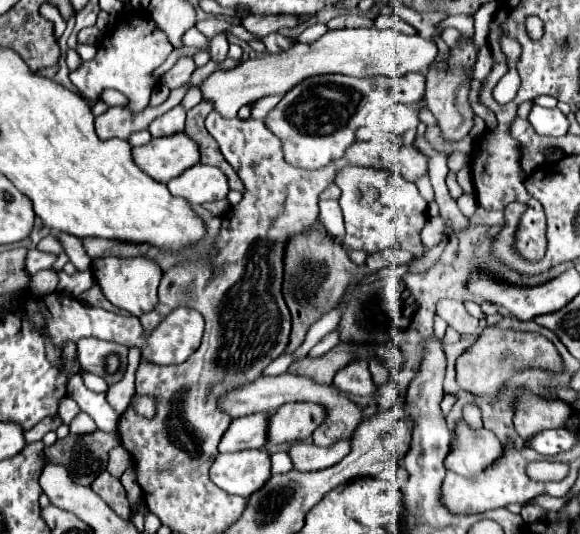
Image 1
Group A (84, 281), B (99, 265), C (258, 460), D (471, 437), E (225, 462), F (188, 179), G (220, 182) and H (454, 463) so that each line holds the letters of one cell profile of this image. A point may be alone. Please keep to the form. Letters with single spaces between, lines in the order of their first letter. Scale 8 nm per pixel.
A
B
C E
D H
F G

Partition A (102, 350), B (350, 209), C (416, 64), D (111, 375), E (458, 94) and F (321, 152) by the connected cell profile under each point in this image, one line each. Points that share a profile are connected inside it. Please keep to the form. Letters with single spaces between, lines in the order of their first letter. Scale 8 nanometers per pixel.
A D
B
C
E
F

